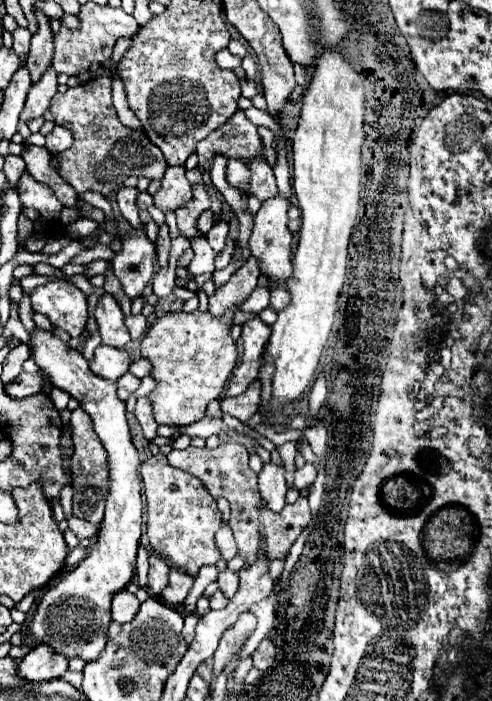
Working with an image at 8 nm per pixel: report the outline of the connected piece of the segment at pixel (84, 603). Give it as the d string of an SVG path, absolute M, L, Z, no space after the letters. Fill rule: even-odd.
M34 330L30 344L32 358L50 378L50 382L66 390L90 414L94 430L110 458L110 492L106 498L106 516L102 520L98 542L90 550L90 556L86 556L74 570L70 570L44 592L30 626L36 644L48 644L54 648L54 652L68 660L78 656L84 662L92 662L96 656L100 656L108 640L106 636L112 622L112 598L116 592L126 590L136 574L136 552L142 534L142 494L138 476L140 460L130 438L124 402L116 396L116 384L92 374L88 360L52 332Z

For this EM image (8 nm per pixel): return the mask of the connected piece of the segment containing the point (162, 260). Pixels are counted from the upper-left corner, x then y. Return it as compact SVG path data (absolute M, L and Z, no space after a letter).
M160 226L160 234L156 240L156 252L158 252L158 264L160 268L168 266L168 258L170 258L170 236L168 236L168 226Z

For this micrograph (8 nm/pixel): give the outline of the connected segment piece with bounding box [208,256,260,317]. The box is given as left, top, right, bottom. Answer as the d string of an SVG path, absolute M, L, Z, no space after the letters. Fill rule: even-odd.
M250 256L242 268L234 272L234 276L219 287L214 295L209 297L209 312L215 316L222 316L231 308L240 308L252 290L256 288L260 276L260 266L254 256Z

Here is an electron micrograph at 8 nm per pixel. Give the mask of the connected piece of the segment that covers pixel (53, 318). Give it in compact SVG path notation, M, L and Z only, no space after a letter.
M52 280L38 286L32 294L32 308L44 314L54 328L66 330L72 338L78 338L88 320L86 296L80 288L66 280Z

